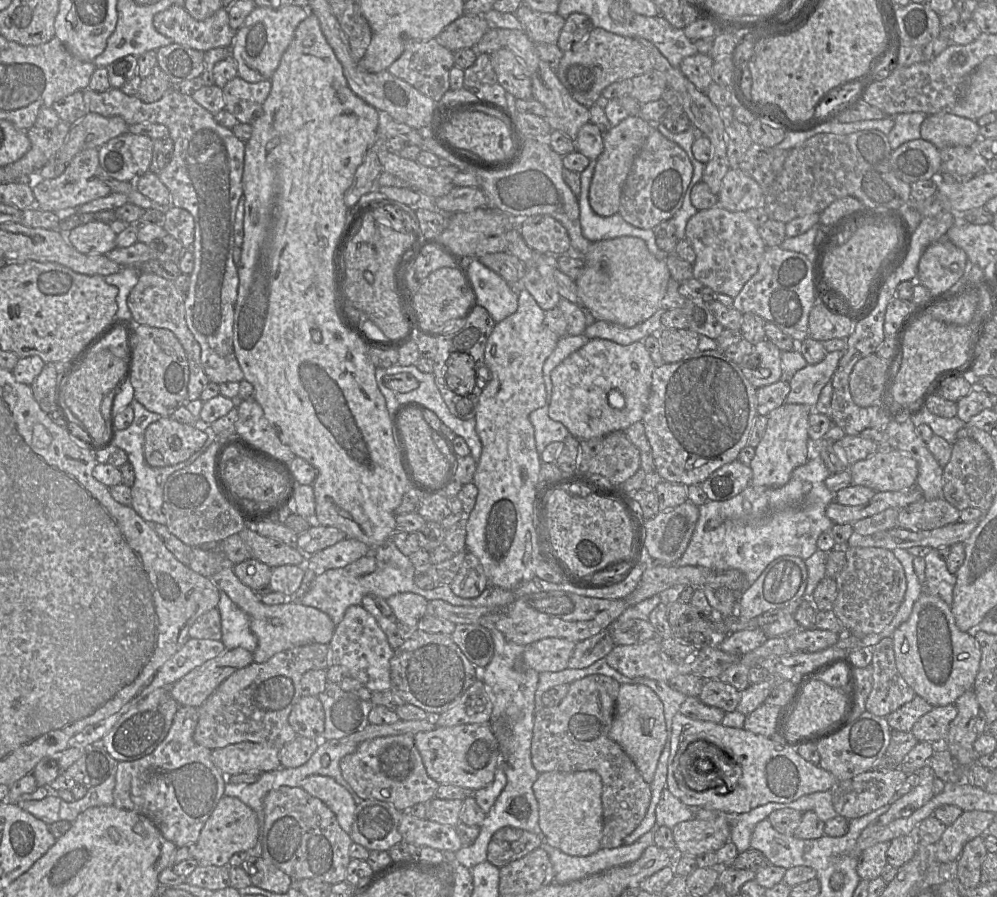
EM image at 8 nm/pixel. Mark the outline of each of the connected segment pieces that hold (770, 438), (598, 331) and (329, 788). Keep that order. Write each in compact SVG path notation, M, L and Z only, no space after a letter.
M784 403L774 409L768 415L768 422L764 435L755 448L755 456L750 463L753 472L751 485L777 488L785 485L791 478L792 472L799 466L805 464L812 455L812 441L809 437L809 417L812 408L805 404Z
M659 308L650 318L633 327L624 327L603 320L595 320L593 324L586 327L583 334L588 339L607 339L620 345L643 341L645 337L651 334L658 334L663 328L660 319L665 311L663 308Z
M312 775L300 787L323 801L336 815L341 828L350 834L357 804L343 786L329 776Z

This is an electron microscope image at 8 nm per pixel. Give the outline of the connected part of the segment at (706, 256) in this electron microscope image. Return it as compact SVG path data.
M719 202L712 208L699 210L689 219L685 238L696 254L693 277L715 292L726 294L733 299L756 274L766 250L758 227L747 213L729 211L719 206Z

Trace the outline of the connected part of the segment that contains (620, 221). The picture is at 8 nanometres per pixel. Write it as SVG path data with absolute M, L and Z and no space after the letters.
M590 160L587 168L580 173L581 192L578 196L580 225L583 236L590 242L614 239L622 236L638 237L647 245L651 254L666 261L669 253L658 248L654 229L637 228L626 222L618 212L609 217L597 215L589 203L589 189L596 167L596 160Z

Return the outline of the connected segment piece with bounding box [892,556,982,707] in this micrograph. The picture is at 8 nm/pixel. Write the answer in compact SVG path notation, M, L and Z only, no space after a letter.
M916 556L913 565L923 592L915 602L910 617L892 635L896 667L916 695L933 707L954 704L967 690L973 689L980 668L981 649L973 632L963 632L957 627L951 606L924 589L925 559Z

